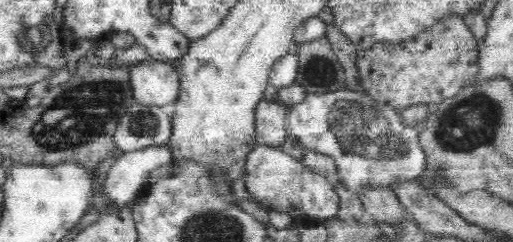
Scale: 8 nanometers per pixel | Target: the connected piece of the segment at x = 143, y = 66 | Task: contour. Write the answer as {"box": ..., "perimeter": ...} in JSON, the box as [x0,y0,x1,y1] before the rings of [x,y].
{"box":[130,59,180,107],"perimeter":[[[146,59],[130,68],[130,77],[138,103],[163,107],[179,97],[180,75],[169,63]]]}

